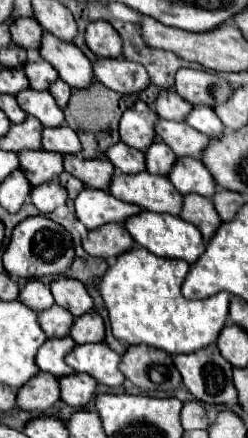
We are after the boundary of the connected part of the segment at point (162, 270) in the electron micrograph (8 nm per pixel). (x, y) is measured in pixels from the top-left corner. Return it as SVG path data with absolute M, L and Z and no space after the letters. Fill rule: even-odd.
M132 247L128 253L120 255L116 263L110 265L106 275L100 281L100 293L106 303L106 309L110 313L110 325L112 333L118 341L126 345L150 345L156 349L166 351L168 355L182 355L182 353L194 353L200 351L212 343L218 341L220 331L228 323L228 309L230 309L230 293L222 291L216 297L202 301L190 301L180 293L180 287L190 271L190 265L182 259L164 259L156 257L144 247Z

